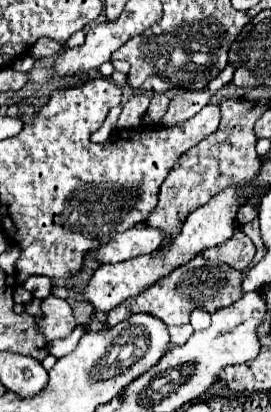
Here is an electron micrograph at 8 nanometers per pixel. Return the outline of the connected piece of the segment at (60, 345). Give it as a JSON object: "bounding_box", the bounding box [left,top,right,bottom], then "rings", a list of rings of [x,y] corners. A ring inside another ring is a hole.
{"bounding_box":[48,327,84,359],"rings":[[[76,327],[68,337],[60,339],[60,341],[52,341],[52,345],[48,345],[48,353],[50,353],[50,355],[54,355],[56,359],[60,359],[60,357],[68,355],[68,353],[76,347],[76,343],[80,341],[82,333],[84,333],[84,329],[82,329],[82,327]]]}

